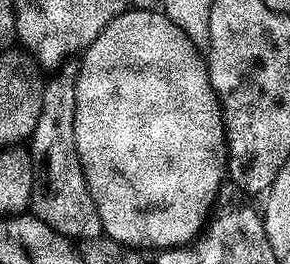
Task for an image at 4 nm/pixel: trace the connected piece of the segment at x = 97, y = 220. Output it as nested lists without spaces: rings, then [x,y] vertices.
[[[68,61],[54,72],[55,75],[49,78],[43,85],[43,100],[41,101],[41,117],[37,117],[37,129],[33,129],[29,140],[29,150],[31,153],[31,164],[33,165],[33,193],[31,194],[30,214],[36,215],[41,221],[45,221],[45,225],[49,225],[49,229],[53,229],[57,233],[61,233],[66,239],[72,241],[82,241],[84,239],[97,239],[103,235],[103,226],[101,225],[101,217],[97,217],[97,205],[93,201],[93,197],[89,193],[89,185],[85,181],[85,173],[81,169],[81,161],[77,157],[77,141],[73,137],[73,117],[77,113],[77,89],[75,82],[77,81],[77,73],[79,72],[78,62]]]

